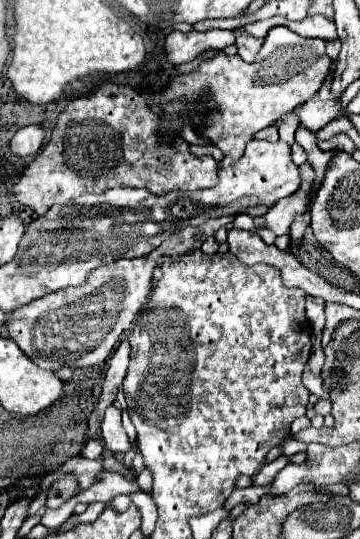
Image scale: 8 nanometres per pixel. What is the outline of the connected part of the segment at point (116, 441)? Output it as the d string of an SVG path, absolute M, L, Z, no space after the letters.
M107 407L103 421L101 421L101 433L105 437L107 449L111 449L113 453L127 453L131 451L131 441L121 425L121 411L117 407Z

